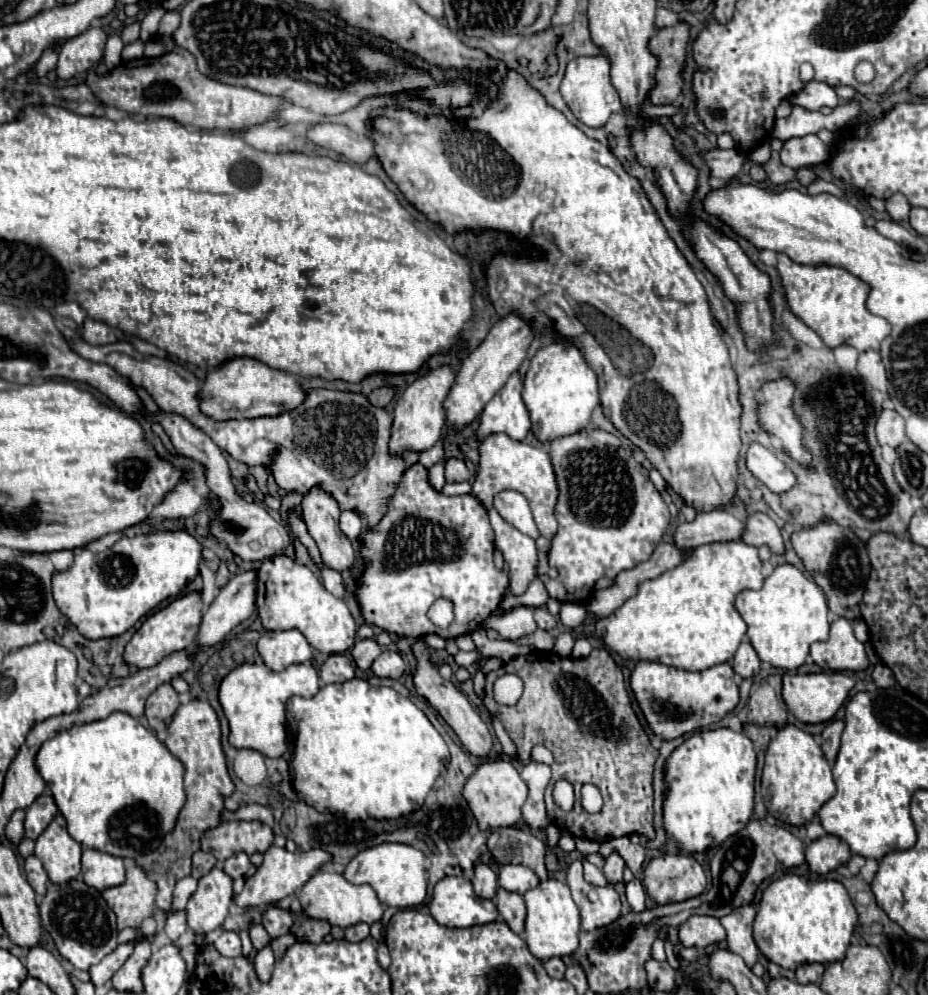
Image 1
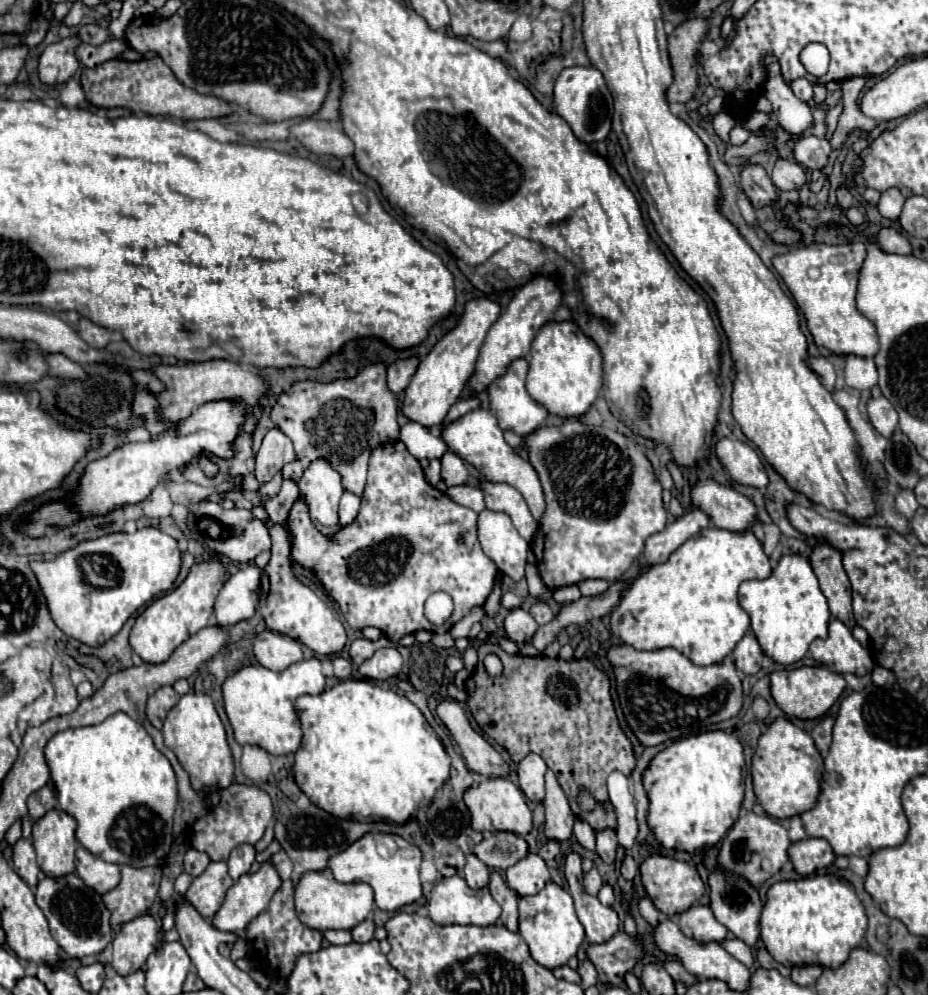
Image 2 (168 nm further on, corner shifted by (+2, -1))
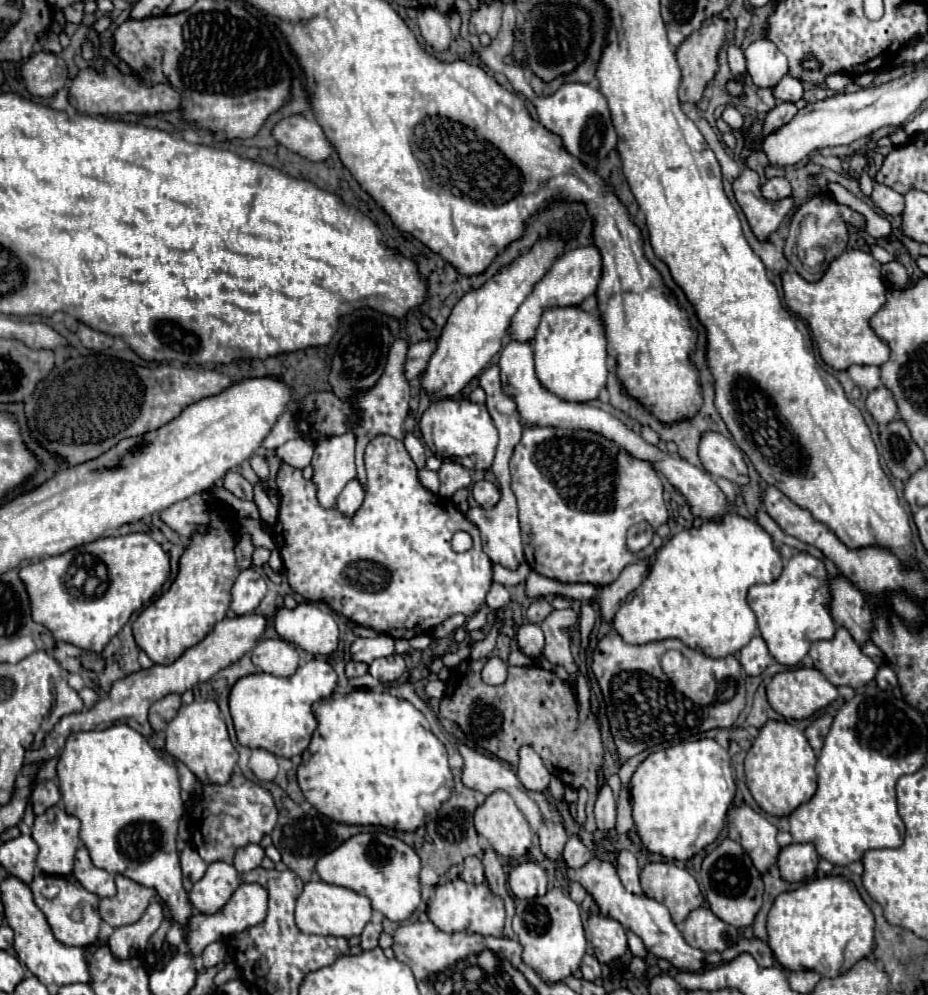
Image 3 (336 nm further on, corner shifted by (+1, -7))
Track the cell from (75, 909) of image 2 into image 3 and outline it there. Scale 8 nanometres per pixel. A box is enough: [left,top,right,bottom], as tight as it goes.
[29,870,101,946]

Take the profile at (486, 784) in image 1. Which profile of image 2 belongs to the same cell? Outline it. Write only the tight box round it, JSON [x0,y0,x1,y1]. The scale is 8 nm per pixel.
[464,776,532,834]

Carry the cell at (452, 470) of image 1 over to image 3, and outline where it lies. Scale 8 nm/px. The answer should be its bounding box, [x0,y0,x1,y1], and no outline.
[437,460,471,498]

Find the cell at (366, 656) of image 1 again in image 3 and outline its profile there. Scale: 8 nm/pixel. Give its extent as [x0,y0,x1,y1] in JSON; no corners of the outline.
[351,636,393,664]

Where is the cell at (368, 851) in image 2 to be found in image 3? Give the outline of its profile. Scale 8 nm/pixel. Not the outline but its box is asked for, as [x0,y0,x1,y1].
[315,834,421,922]

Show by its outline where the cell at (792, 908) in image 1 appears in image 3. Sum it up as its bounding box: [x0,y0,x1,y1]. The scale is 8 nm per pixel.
[767,875,873,978]

